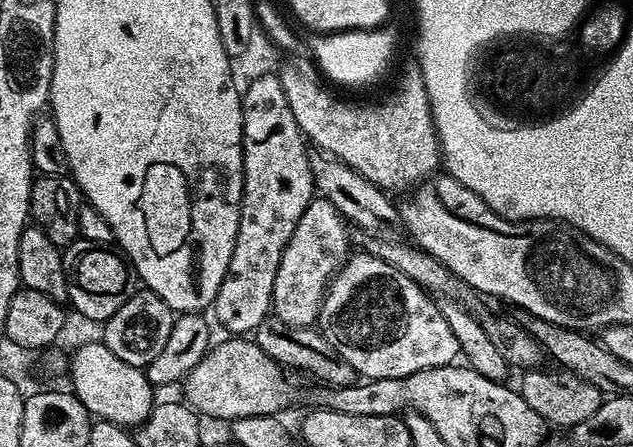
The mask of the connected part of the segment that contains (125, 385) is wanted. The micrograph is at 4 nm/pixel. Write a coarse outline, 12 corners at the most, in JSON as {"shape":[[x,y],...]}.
{"shape":[[103,340],[78,346],[71,392],[93,418],[137,427],[150,415],[145,370]]}

